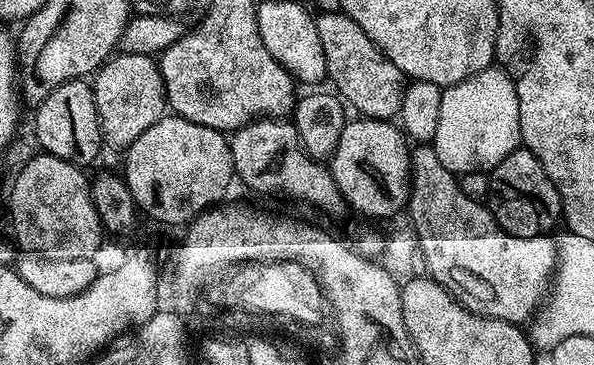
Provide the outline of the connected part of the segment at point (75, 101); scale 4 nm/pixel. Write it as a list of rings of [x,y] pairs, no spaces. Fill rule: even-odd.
[[[86,80],[66,81],[61,83],[34,110],[35,137],[39,140],[38,148],[44,153],[65,159],[80,167],[88,167],[99,157],[101,134],[99,116],[95,106],[94,88]]]

